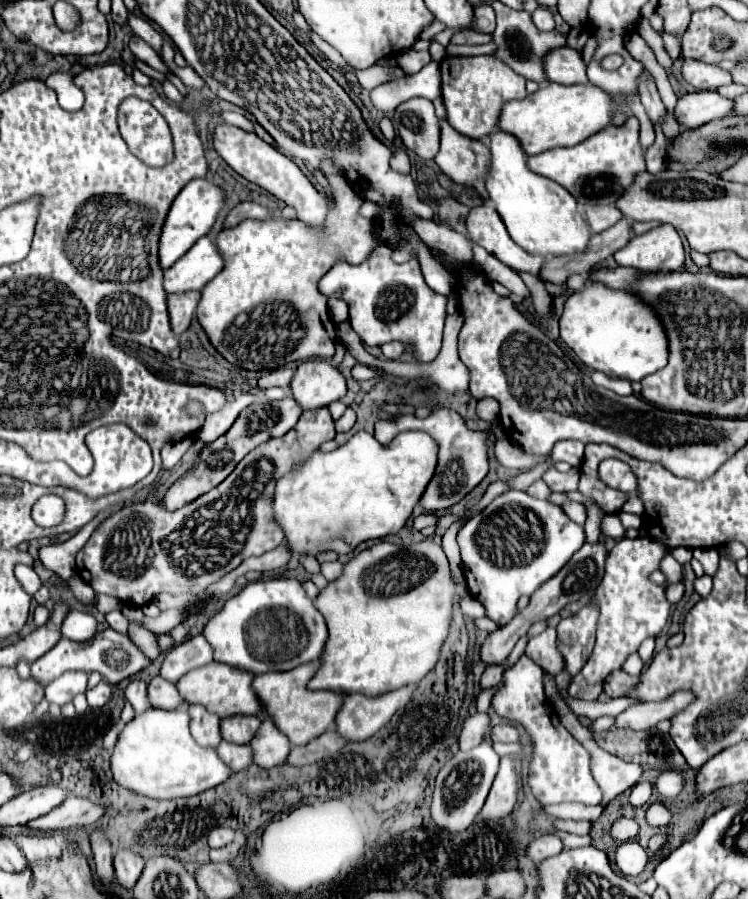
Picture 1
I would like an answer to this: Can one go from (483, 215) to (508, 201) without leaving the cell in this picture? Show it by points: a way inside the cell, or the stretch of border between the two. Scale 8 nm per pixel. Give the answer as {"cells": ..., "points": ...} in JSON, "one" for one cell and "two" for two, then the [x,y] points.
{"cells":"two","points":[[488,202],[493,204],[496,212],[502,218],[502,222],[506,225],[512,240],[518,246],[524,248],[527,253],[547,257]]}

